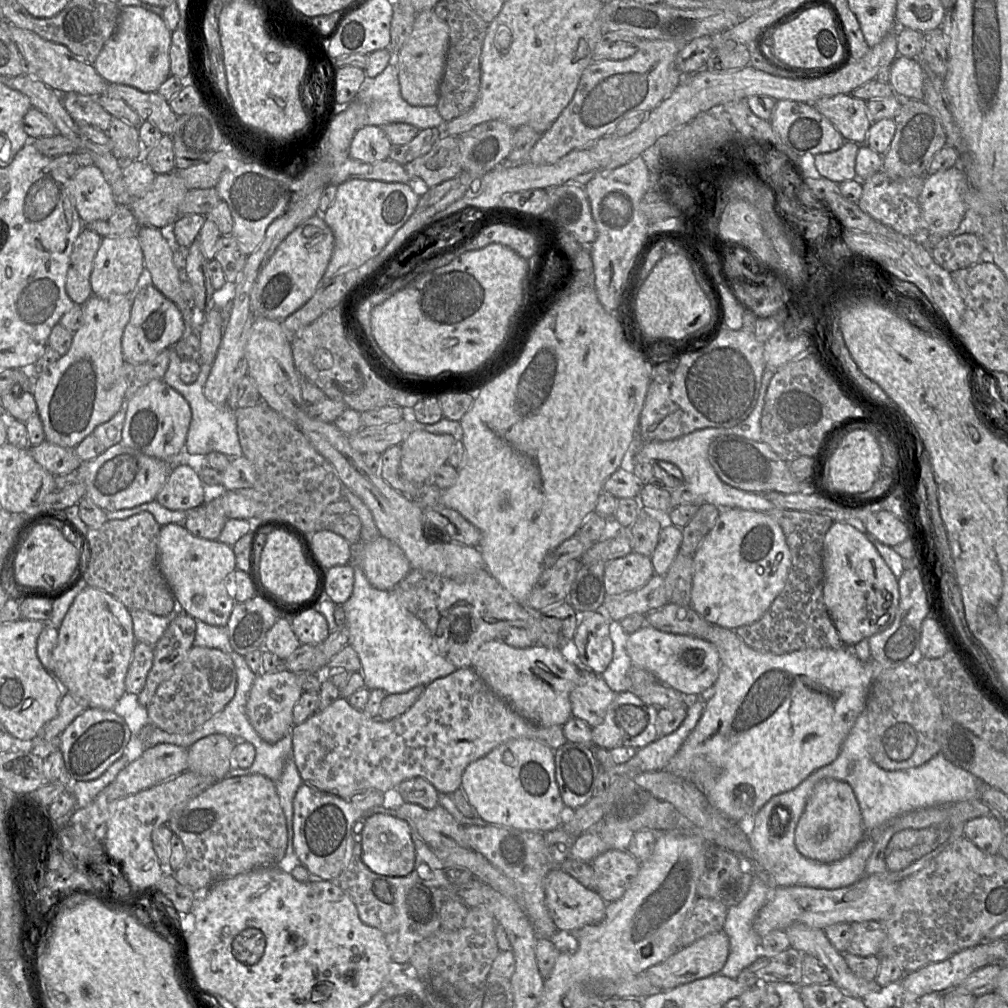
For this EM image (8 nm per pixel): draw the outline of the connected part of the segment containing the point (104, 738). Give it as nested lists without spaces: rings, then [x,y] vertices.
[[[87,708],[59,735],[58,748],[73,781],[91,781],[119,759],[131,738],[125,720],[112,710]]]

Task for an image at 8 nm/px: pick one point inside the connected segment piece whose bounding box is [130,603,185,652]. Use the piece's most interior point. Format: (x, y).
(148, 628)

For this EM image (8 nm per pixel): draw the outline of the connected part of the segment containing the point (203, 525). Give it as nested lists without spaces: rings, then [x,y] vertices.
[[[206,501],[187,513],[183,525],[195,537],[218,540],[227,520],[223,509],[215,509],[212,503]]]

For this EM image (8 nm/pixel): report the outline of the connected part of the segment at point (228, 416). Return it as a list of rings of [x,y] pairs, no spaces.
[[[170,349],[170,361],[163,381],[179,392],[189,403],[192,418],[187,433],[184,452],[188,458],[205,458],[211,451],[217,451],[230,458],[240,457],[242,454],[241,445],[237,434],[237,419],[235,411],[227,405],[216,406],[205,398],[203,394],[205,383],[212,369],[212,364],[200,363],[201,371],[197,380],[192,384],[185,384],[180,378],[181,358]]]

